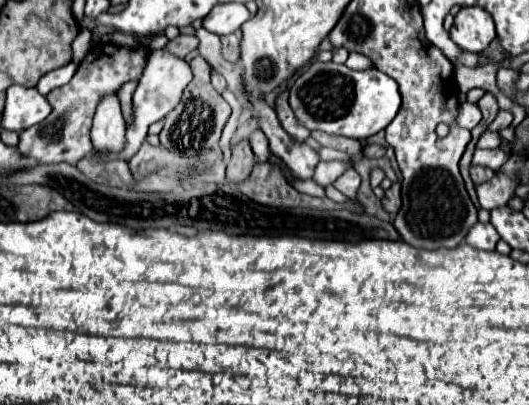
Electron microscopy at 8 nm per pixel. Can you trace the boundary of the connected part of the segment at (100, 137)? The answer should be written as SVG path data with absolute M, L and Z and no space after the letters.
M116 93L104 95L96 107L92 125L92 143L96 151L120 151L124 147L126 121L122 117Z

